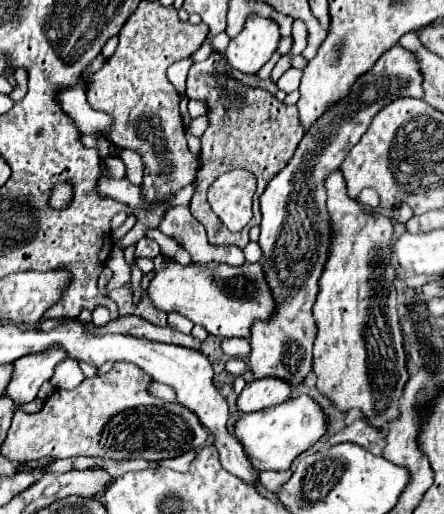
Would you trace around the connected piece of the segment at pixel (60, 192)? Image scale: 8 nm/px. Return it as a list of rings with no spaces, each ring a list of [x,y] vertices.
[[[58,184],[54,190],[52,190],[52,198],[50,198],[50,206],[54,208],[64,208],[68,206],[72,198],[72,188],[68,184]]]

